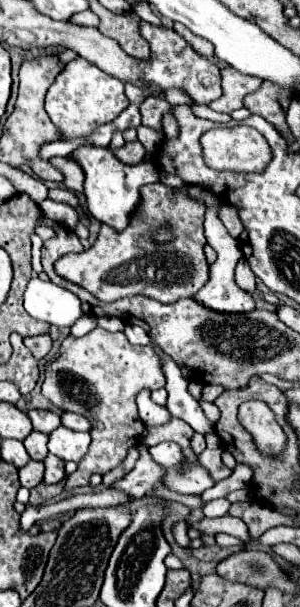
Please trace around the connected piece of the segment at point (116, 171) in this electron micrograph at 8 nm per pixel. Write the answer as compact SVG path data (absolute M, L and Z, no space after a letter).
M81 147L71 157L79 161L85 171L85 197L91 215L99 223L105 223L115 231L125 231L141 203L141 187L159 179L157 167L143 161L135 165L125 165L107 147Z

